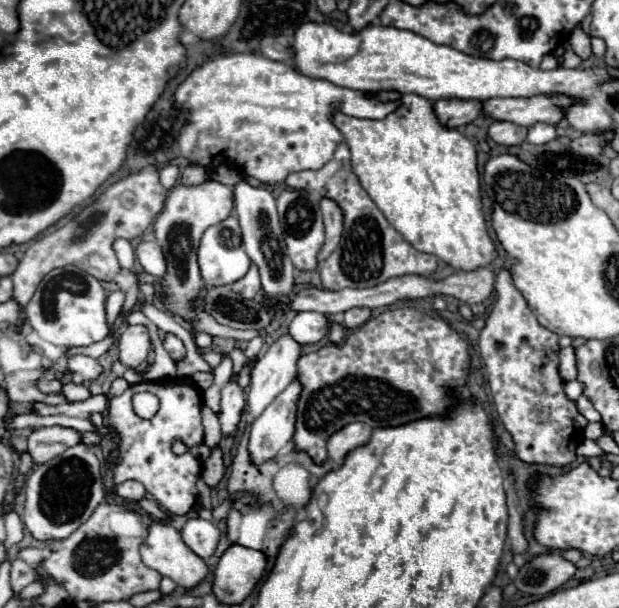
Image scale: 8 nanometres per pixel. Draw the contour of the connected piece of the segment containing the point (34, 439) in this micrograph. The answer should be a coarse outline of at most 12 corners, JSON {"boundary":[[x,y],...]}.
{"boundary":[[36,428],[28,454],[44,464],[80,440],[70,428]]}

